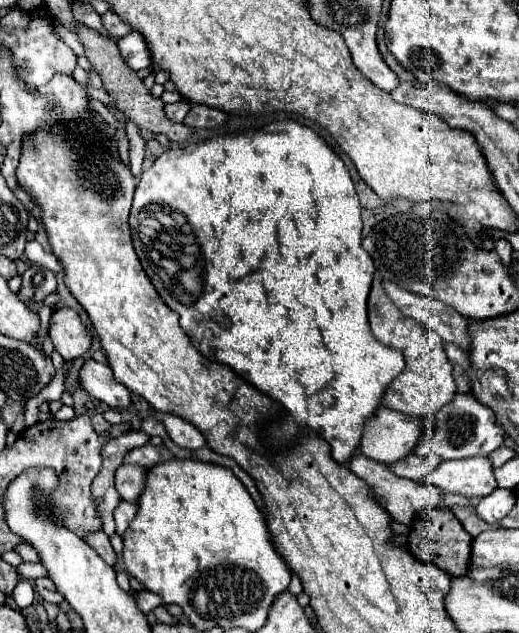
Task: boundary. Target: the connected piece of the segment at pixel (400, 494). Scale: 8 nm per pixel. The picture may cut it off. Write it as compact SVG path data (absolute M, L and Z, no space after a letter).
M356 453L350 461L350 469L364 481L368 481L368 485L374 489L376 493L376 499L380 501L380 505L390 513L390 517L396 521L396 523L402 523L402 525L412 525L414 521L414 515L420 511L420 509L436 509L436 507L444 507L444 493L426 483L426 481L412 481L412 479L404 479L404 477L398 477L390 471L390 465L388 463L378 463L362 453Z

